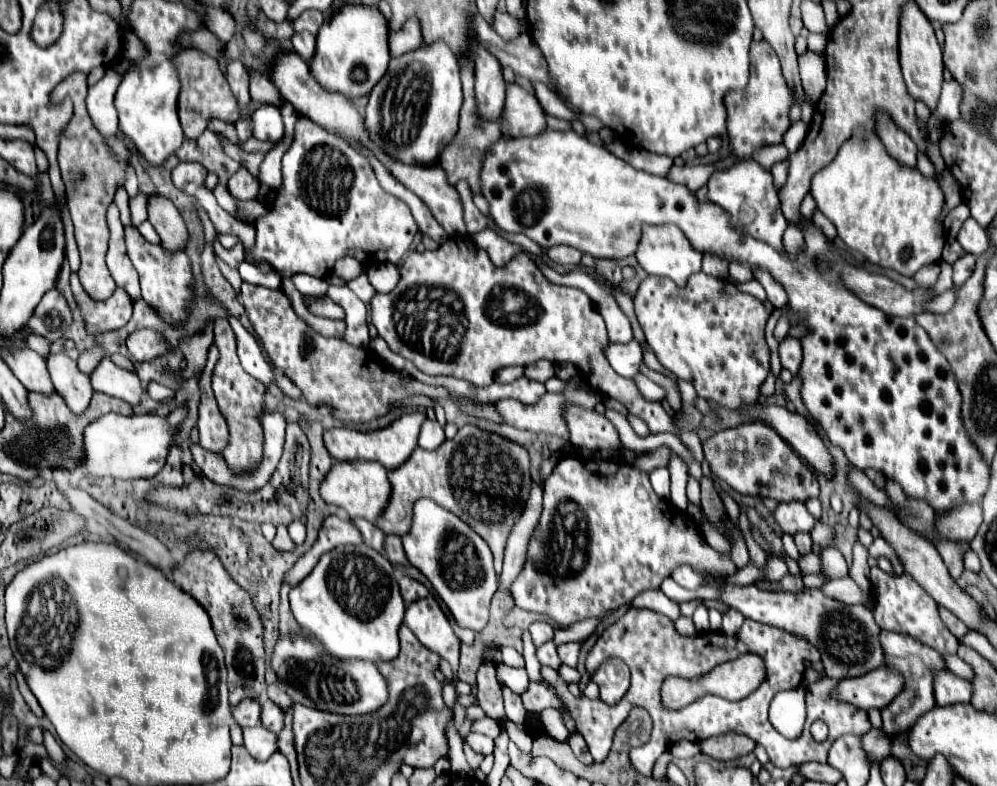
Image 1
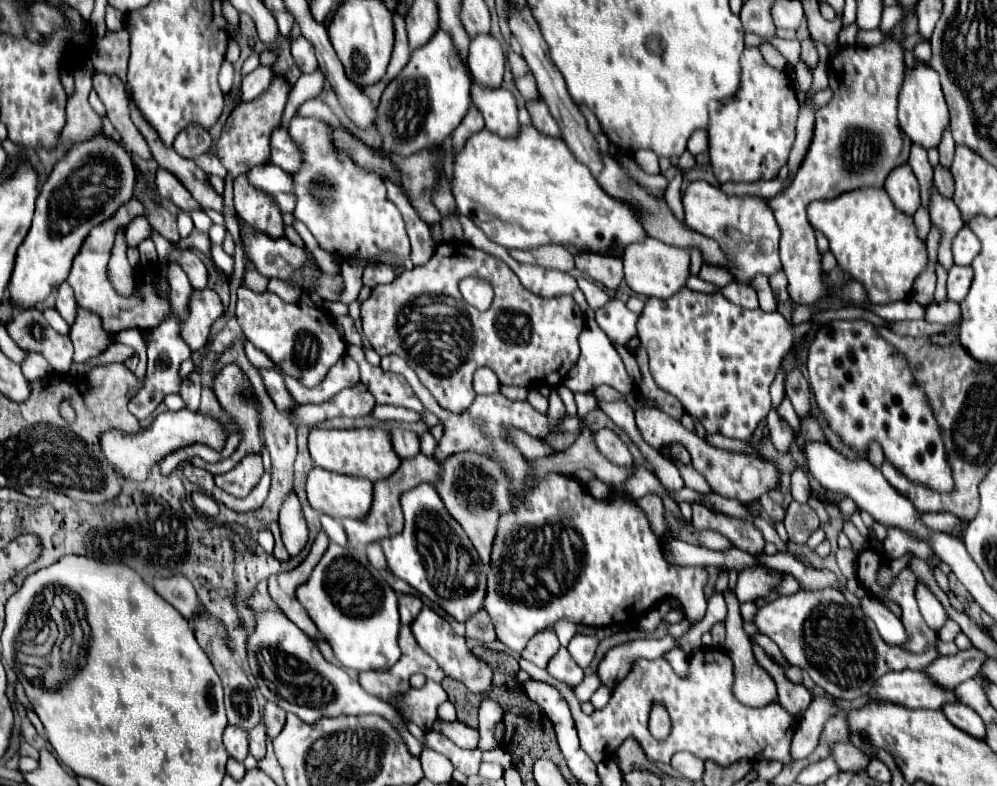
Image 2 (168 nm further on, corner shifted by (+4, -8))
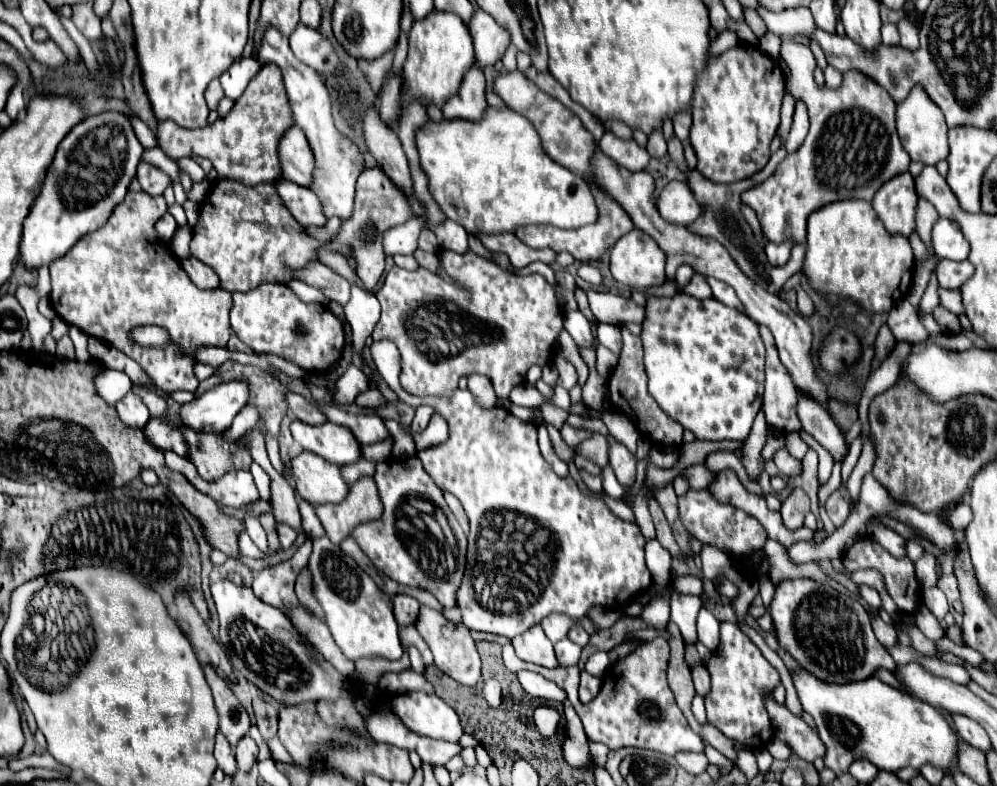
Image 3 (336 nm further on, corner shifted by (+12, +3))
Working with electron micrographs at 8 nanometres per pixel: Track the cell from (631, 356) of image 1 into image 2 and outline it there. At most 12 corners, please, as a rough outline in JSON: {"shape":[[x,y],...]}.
{"shape":[[592,310],[578,338],[582,352],[564,384],[590,392],[608,384],[628,396],[634,384]]}

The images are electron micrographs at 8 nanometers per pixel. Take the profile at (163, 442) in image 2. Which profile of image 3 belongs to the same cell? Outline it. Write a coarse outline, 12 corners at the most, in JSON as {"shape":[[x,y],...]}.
{"shape":[[240,381],[212,387],[178,413],[178,425],[222,433],[248,401]]}

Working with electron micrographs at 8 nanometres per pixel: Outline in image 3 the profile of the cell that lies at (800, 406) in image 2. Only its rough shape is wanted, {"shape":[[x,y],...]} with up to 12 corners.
{"shape":[[798,391],[802,429],[842,459],[844,435],[826,409]]}

